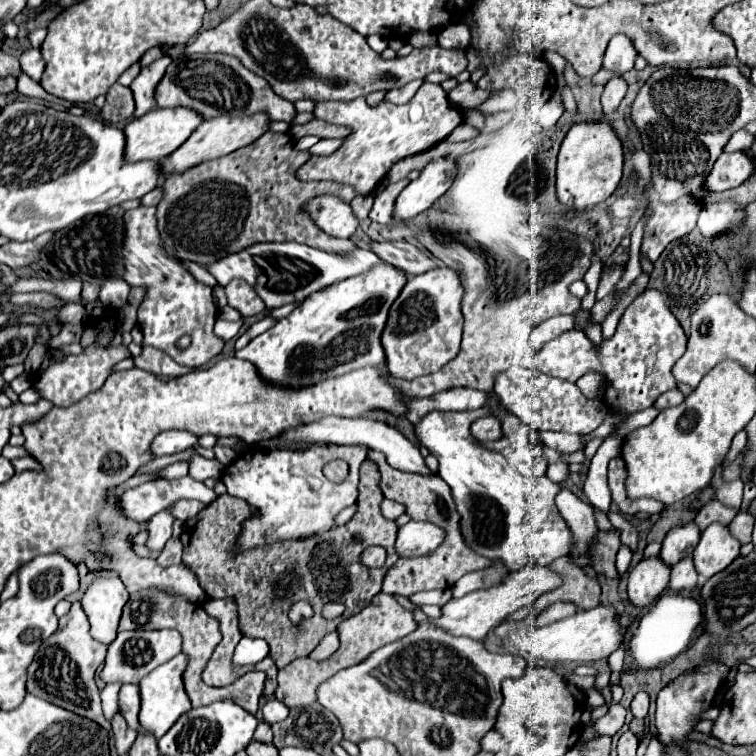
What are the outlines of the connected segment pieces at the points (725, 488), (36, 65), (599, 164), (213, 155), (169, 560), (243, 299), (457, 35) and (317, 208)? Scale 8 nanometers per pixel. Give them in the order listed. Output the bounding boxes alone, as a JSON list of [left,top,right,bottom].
[[711,465,744,510],[21,49,45,81],[557,123,623,209],[161,113,269,181],[157,539,183,567],[225,279,265,317],[437,23,471,49],[307,195,359,239]]

